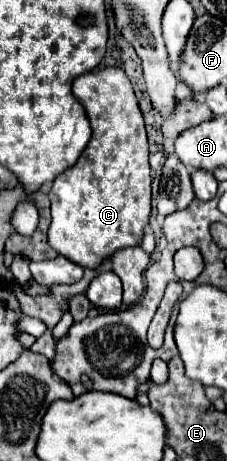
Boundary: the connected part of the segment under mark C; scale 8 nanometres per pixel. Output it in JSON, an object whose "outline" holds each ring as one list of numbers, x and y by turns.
{"outline":[[100,68,90,74,82,74,72,82,74,96,82,102,88,120,92,124,92,138,74,166,70,166,62,176,52,182,50,202,52,202,52,222,48,230,50,246,82,268,100,268,116,250,140,246,144,238,144,228,150,222,150,192,152,176,148,164,148,138,144,130,142,112,134,96,132,84,122,68]]}

